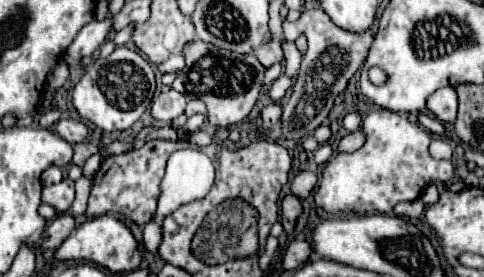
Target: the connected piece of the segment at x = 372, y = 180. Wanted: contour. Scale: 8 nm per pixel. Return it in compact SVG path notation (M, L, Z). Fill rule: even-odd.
M375 110L365 116L363 120L363 134L373 136L373 142L367 142L363 148L357 152L339 152L335 158L331 158L321 174L321 182L313 190L315 204L329 210L329 212L357 212L357 214L367 214L367 212L381 212L381 214L393 214L393 208L399 202L411 202L417 200L425 186L431 182L445 182L453 176L453 164L449 160L435 160L429 156L427 148L431 144L431 136L423 126L417 122L407 120L405 116L399 116L397 112L391 110Z

